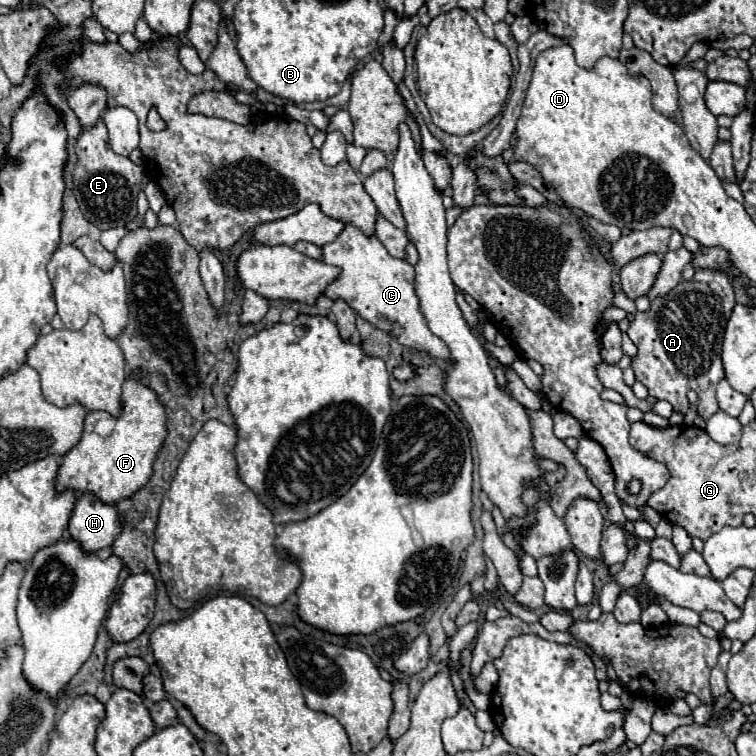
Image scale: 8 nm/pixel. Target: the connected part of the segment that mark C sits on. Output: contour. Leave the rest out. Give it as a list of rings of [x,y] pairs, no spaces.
[[[345,226],[343,232],[333,242],[325,244],[321,250],[323,250],[323,262],[337,266],[341,270],[341,274],[323,292],[327,298],[345,300],[359,316],[363,316],[379,330],[391,334],[401,346],[425,352],[433,360],[441,360],[445,364],[451,362],[449,348],[439,336],[435,336],[429,330],[427,320],[421,314],[419,298],[415,294],[413,264],[389,256],[385,246],[377,238],[367,238],[355,226]]]

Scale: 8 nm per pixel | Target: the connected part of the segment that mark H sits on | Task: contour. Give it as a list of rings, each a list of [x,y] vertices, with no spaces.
[[[83,494],[69,520],[69,534],[75,540],[81,540],[89,552],[97,552],[105,546],[111,546],[121,534],[121,516],[115,504],[105,504],[93,494]]]

